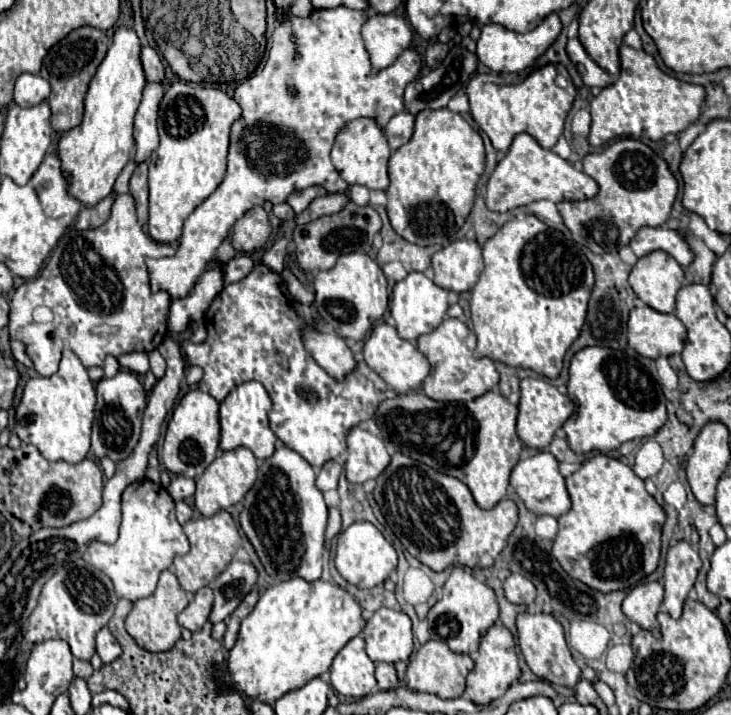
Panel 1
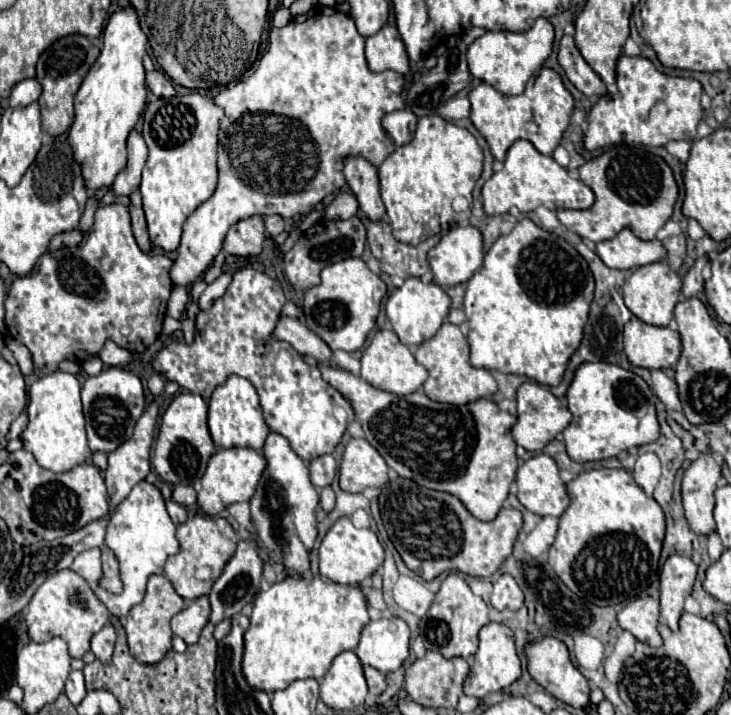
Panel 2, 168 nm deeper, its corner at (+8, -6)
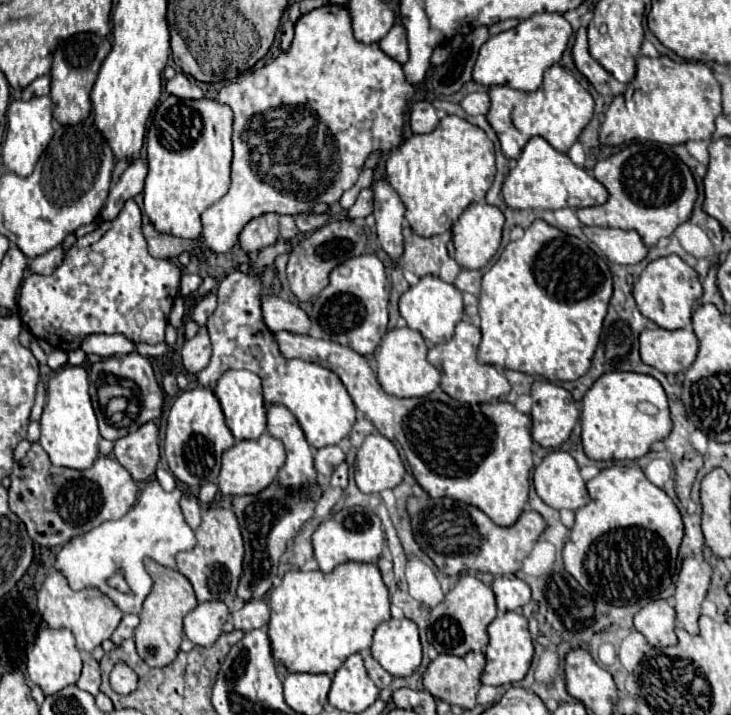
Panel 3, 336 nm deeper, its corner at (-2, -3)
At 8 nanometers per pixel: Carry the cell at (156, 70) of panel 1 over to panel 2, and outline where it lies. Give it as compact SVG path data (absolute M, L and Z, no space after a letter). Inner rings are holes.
M157 70L147 72L145 82L147 82L149 90L151 90L155 96L159 96L159 98L169 98L169 96L175 94L175 88L173 88L171 82L165 78L165 74L161 74L161 72L157 72Z

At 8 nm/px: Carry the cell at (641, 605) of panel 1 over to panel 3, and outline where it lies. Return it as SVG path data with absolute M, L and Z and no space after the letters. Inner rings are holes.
M665 599L647 603L635 615L635 629L645 635L653 647L669 647L677 643L675 635L675 609Z

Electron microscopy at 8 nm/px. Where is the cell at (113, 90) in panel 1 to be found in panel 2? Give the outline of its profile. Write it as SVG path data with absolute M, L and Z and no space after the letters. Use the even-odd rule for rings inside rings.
M127 6L121 12L113 12L103 30L101 54L75 94L75 122L67 138L69 146L73 146L73 158L77 158L77 164L81 166L87 190L109 188L127 164L125 142L147 102L145 68L141 58L145 48L147 36L141 32L135 8Z

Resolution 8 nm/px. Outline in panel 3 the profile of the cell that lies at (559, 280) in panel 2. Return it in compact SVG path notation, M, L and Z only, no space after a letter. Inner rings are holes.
M535 219L533 225L525 229L525 235L511 241L503 249L499 261L483 275L479 295L483 339L477 359L485 365L499 365L529 375L541 375L549 381L575 381L591 367L611 295L613 279L607 263L581 239Z

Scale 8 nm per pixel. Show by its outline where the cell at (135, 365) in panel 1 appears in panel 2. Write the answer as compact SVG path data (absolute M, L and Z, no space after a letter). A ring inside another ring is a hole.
M109 340L109 342L105 344L105 348L101 350L99 358L103 360L105 366L121 366L121 368L133 362L133 356L131 356L127 350L119 348L119 346L117 346L115 342L111 342L111 340Z

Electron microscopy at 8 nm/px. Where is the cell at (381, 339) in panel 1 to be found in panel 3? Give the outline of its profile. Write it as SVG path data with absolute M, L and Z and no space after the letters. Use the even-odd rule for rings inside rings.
M409 327L391 329L379 345L377 353L377 377L381 387L395 397L423 397L439 387L441 373L427 361L427 345L419 331Z

